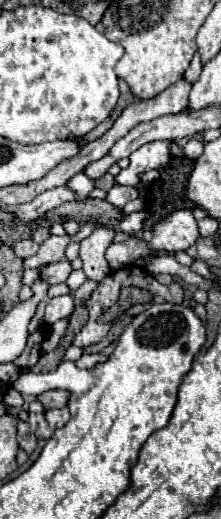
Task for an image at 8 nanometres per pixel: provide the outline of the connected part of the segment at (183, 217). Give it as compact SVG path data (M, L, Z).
M177 210L153 228L149 246L155 250L179 252L179 250L187 250L189 246L193 246L197 238L199 238L199 228L197 228L197 220L193 212Z

